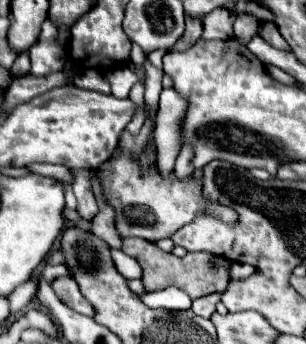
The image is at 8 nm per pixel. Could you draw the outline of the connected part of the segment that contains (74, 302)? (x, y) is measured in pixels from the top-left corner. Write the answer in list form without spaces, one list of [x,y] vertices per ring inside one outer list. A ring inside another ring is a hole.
[[[60,276],[52,282],[52,288],[56,292],[56,296],[72,310],[84,314],[84,316],[92,316],[92,306],[88,304],[88,300],[84,300],[84,296],[78,290],[78,284],[68,278],[68,276]]]

